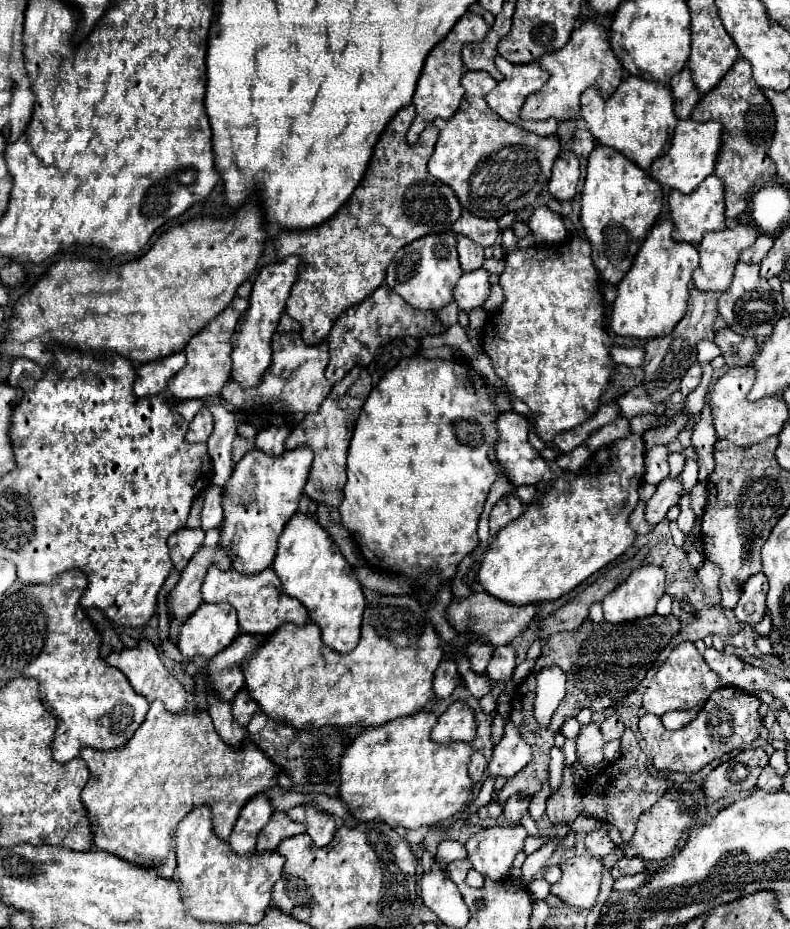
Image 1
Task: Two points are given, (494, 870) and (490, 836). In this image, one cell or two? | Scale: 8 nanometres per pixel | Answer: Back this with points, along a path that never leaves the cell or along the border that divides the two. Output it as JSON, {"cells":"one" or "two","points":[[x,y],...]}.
{"cells":"one","points":[[491,866]]}

